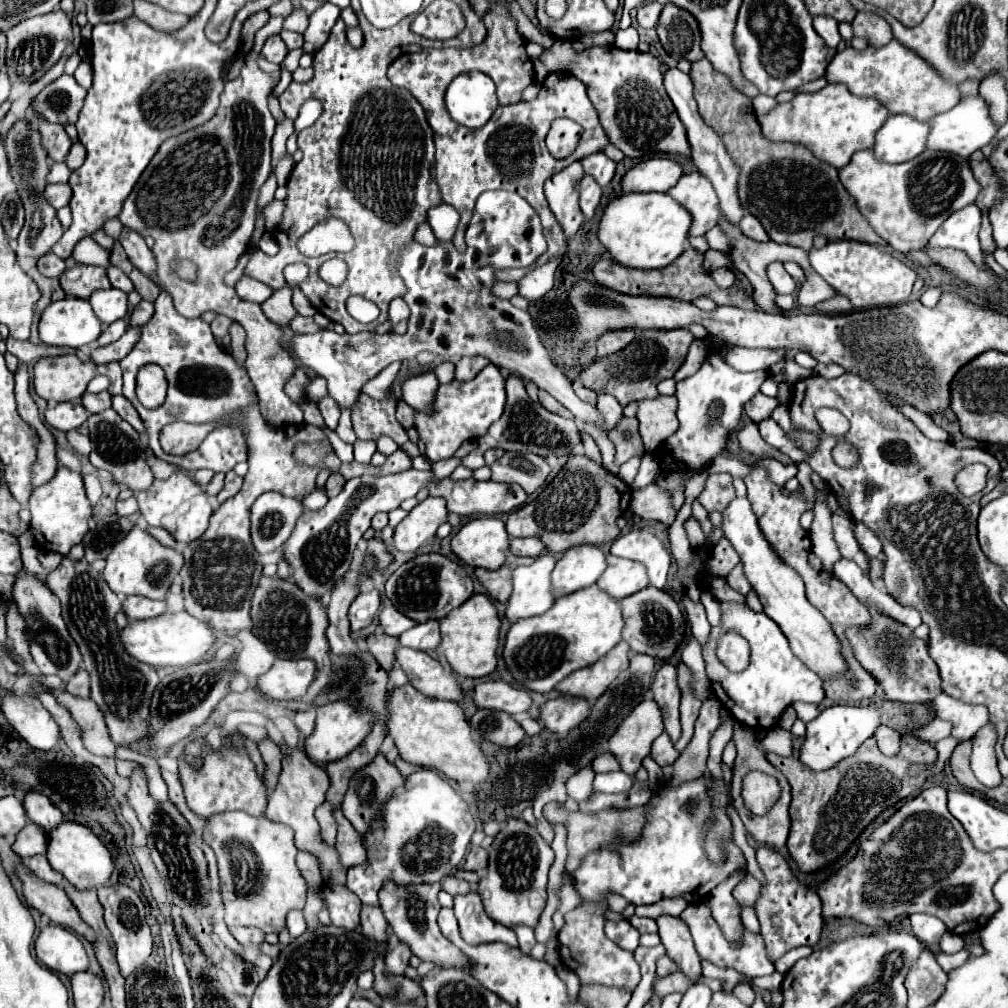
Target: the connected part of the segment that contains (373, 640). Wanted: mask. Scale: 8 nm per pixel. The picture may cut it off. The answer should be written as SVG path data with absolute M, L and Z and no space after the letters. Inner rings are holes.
M371 634L367 638L369 652L379 660L379 664L387 672L391 672L397 666L397 656L395 656L397 646L399 646L399 640L393 636L387 636L387 634Z

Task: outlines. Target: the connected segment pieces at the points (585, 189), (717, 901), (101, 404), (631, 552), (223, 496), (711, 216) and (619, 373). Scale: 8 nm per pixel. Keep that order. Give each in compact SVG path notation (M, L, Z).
M585 176L579 182L579 206L581 206L581 212L585 214L587 220L593 218L599 200L601 200L601 188L599 188L599 184L591 176Z
M745 872L741 874L733 874L729 876L729 880L725 880L723 884L719 884L709 898L705 900L705 904L711 908L713 918L719 922L725 938L729 942L737 942L741 938L741 918L739 918L739 904L733 898L733 888L735 884L739 884L743 880Z
M99 392L99 394L83 394L81 404L87 408L87 412L95 414L95 412L103 412L105 408L111 406L111 394L109 392Z
M629 530L623 532L609 548L613 556L629 558L643 562L647 566L647 574L653 586L663 588L667 580L667 570L671 566L671 554L665 544L651 532L645 530Z
M233 470L225 476L225 488L217 494L217 500L219 504L223 504L225 500L229 500L231 496L235 496L239 490L241 490L241 484L243 484L243 478L237 476Z
M691 172L681 176L681 180L669 190L669 194L689 208L693 216L693 226L689 230L689 236L703 236L709 232L715 224L719 224L723 212L719 208L717 192L709 178L705 178L701 172Z
M687 328L677 330L639 330L635 340L623 348L621 352L607 356L603 360L593 362L589 368L581 372L581 382L585 388L595 392L607 392L619 400L621 406L627 406L635 400L657 398L657 384L665 378L671 378L677 368L683 364L689 344L693 342L693 334Z

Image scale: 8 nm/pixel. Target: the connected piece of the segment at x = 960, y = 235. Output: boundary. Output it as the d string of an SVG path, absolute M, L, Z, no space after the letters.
M969 204L957 212L953 212L933 234L929 240L931 246L943 248L943 246L953 246L959 250L965 250L979 266L989 268L983 262L981 256L981 244L979 244L979 228L981 228L981 210L977 204Z

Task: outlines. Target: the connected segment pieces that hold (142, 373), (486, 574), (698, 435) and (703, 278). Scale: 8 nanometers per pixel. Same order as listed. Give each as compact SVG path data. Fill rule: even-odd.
M157 364L143 366L137 374L137 398L145 408L157 408L165 402L167 380Z
M509 554L507 560L505 560L505 564L499 570L491 572L491 570L485 570L485 568L477 568L475 574L477 574L479 582L489 590L489 596L493 600L505 604L505 602L509 602L509 596L513 592L513 580L511 580L513 568L527 566L531 562L533 562L533 558L521 558L521 556Z
M713 348L713 354L707 354L701 368L693 376L677 382L675 396L679 400L679 430L665 440L665 448L671 450L663 460L665 470L681 470L683 466L707 466L725 448L729 432L733 432L739 424L743 404L759 392L767 376L767 368L757 372L737 372L725 362L721 350Z
M687 248L679 260L675 260L673 264L661 268L661 270L639 270L639 268L629 268L623 266L615 260L611 260L609 256L601 258L595 266L593 266L593 276L599 284L613 288L617 292L627 292L627 294L645 294L645 296L669 296L669 298L681 298L681 300L695 300L699 296L709 296L711 300L715 300L719 306L737 306L737 308L745 308L745 310L753 310L755 302L749 298L749 294L739 288L739 286L729 286L729 288L719 288L715 284L715 280L711 278L711 272L707 272L703 268L703 254L695 248Z

